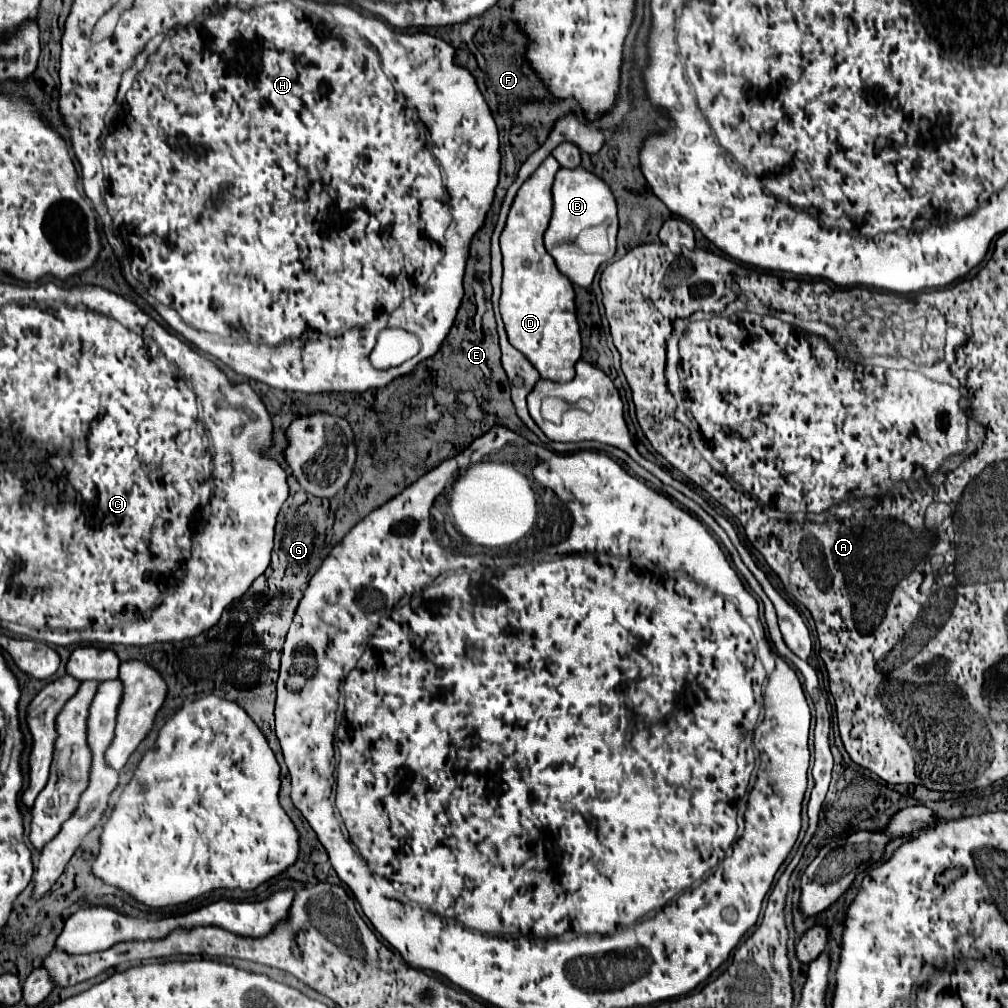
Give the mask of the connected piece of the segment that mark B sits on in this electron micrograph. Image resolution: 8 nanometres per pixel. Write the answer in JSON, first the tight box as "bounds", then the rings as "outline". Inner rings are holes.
{"bounds":[545,167,619,287],"outline":[[[577,167],[571,171],[559,169],[555,175],[555,183],[553,183],[553,217],[551,217],[549,229],[545,231],[545,247],[547,247],[549,255],[555,259],[559,271],[565,277],[569,277],[573,285],[591,287],[599,265],[609,261],[615,255],[617,231],[619,231],[617,203],[615,203],[615,197],[611,193],[609,185],[601,177],[595,177],[595,173],[587,171],[585,167]],[[601,223],[607,225],[611,249],[607,255],[589,255],[577,245],[577,235],[583,229],[601,225]]]}

